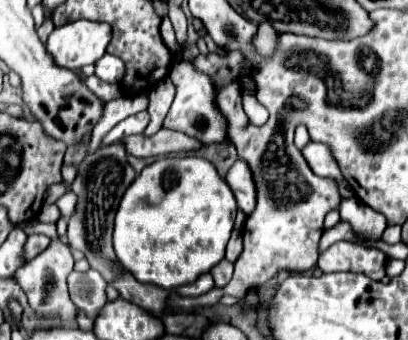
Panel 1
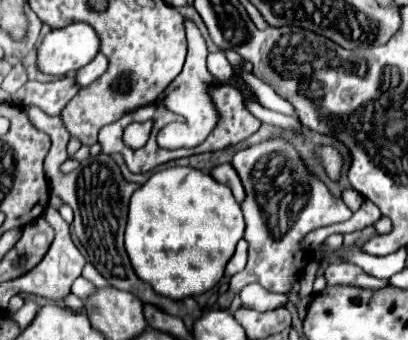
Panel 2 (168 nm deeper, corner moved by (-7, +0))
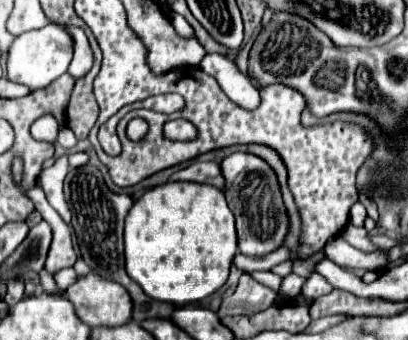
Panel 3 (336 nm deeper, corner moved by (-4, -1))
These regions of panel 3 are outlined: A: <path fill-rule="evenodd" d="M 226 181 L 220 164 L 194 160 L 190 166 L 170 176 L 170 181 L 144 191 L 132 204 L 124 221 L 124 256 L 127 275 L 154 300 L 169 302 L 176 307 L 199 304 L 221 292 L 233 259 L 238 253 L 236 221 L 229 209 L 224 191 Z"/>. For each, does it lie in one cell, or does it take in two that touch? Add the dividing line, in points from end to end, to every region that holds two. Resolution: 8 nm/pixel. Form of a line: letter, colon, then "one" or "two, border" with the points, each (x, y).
A: two, border (170, 181), (188, 180), (199, 182), (214, 185), (223, 191)

